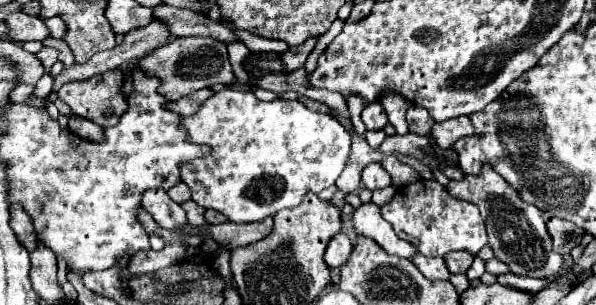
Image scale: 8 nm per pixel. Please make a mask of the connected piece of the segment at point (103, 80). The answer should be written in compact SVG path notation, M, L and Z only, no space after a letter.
M113 70L85 82L67 82L59 90L59 98L71 106L73 114L107 128L115 126L127 110L127 100L121 96L121 86L123 72Z

